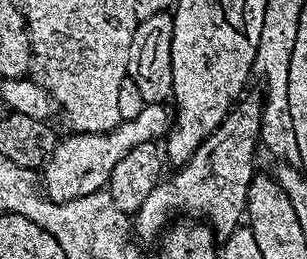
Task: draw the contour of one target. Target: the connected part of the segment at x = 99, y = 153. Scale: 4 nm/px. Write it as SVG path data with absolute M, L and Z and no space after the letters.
M146 104L141 114L130 121L122 120L121 125L110 132L103 134L77 132L66 135L66 140L64 137L57 143L40 173L39 179L45 195L62 204L102 191L109 183L111 170L115 170L119 158L123 158L127 150L135 150L135 146L140 144L160 141L168 133L171 127L171 112L167 109L165 104Z

